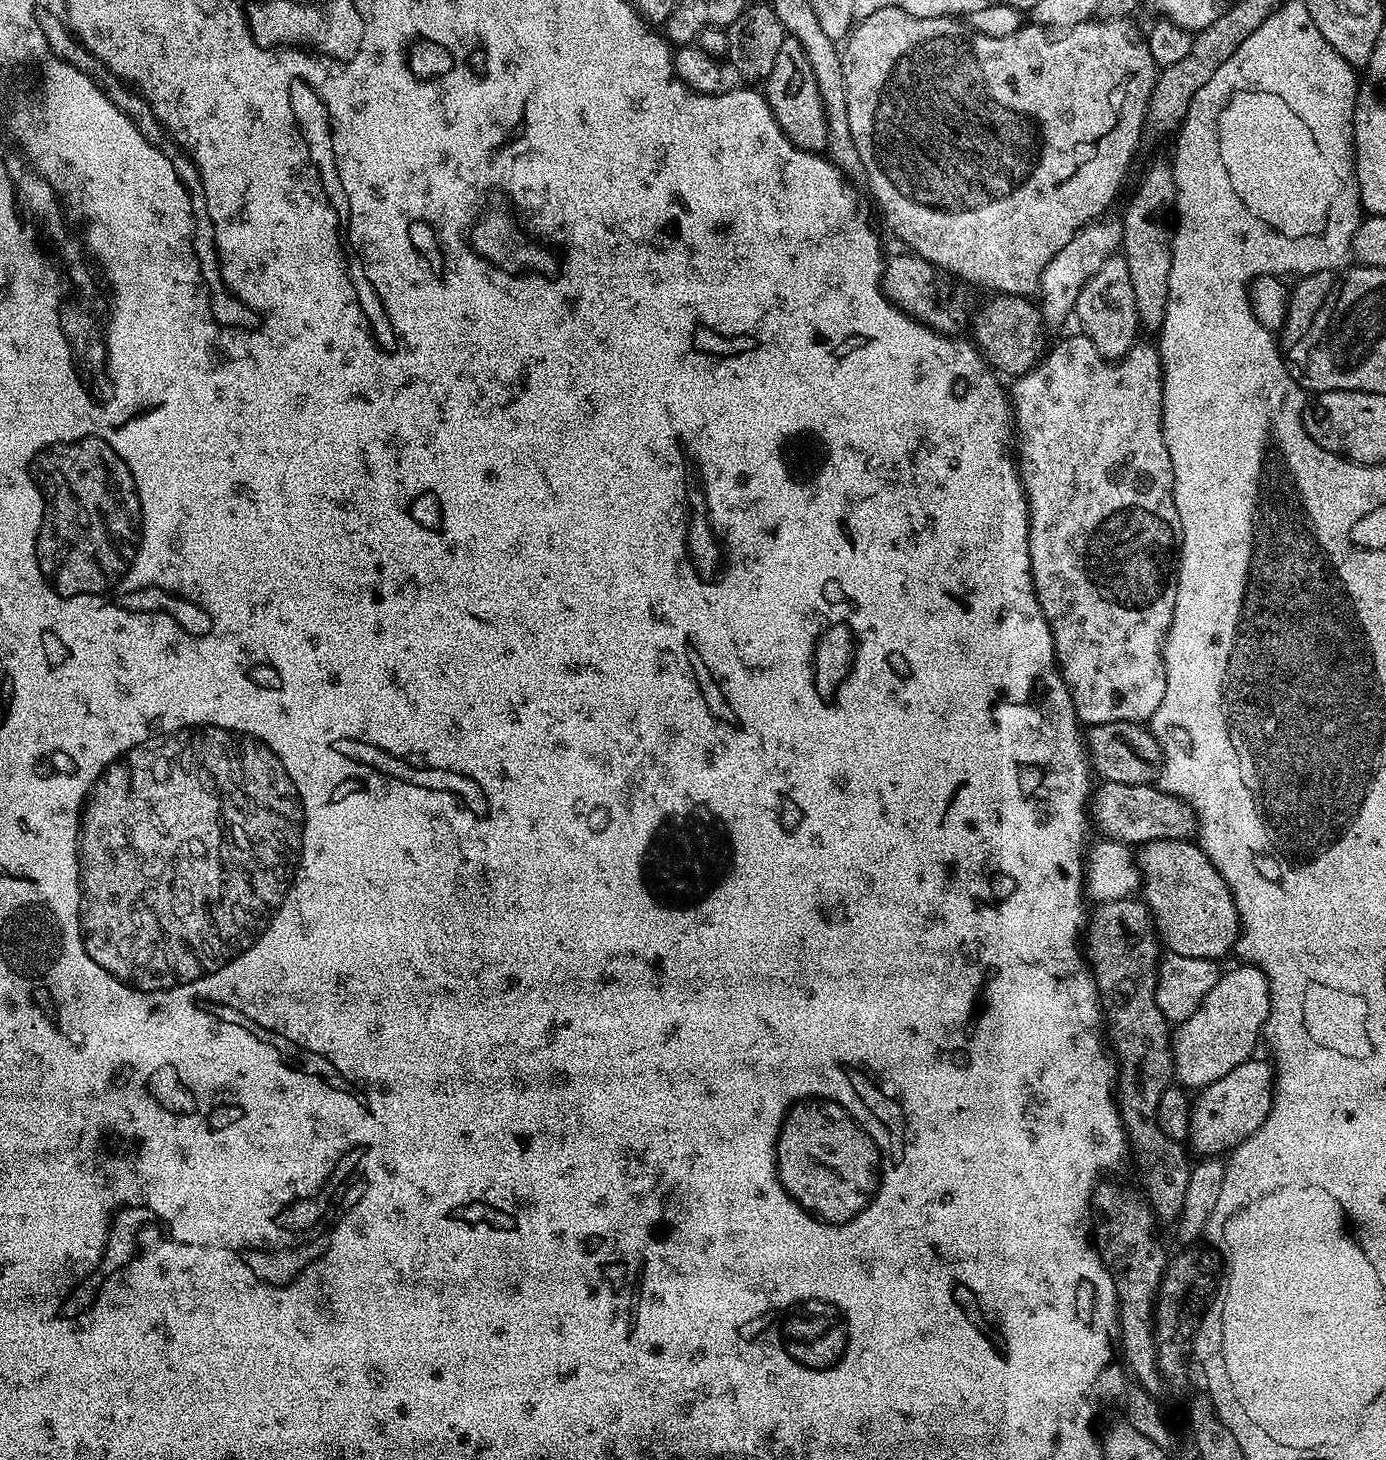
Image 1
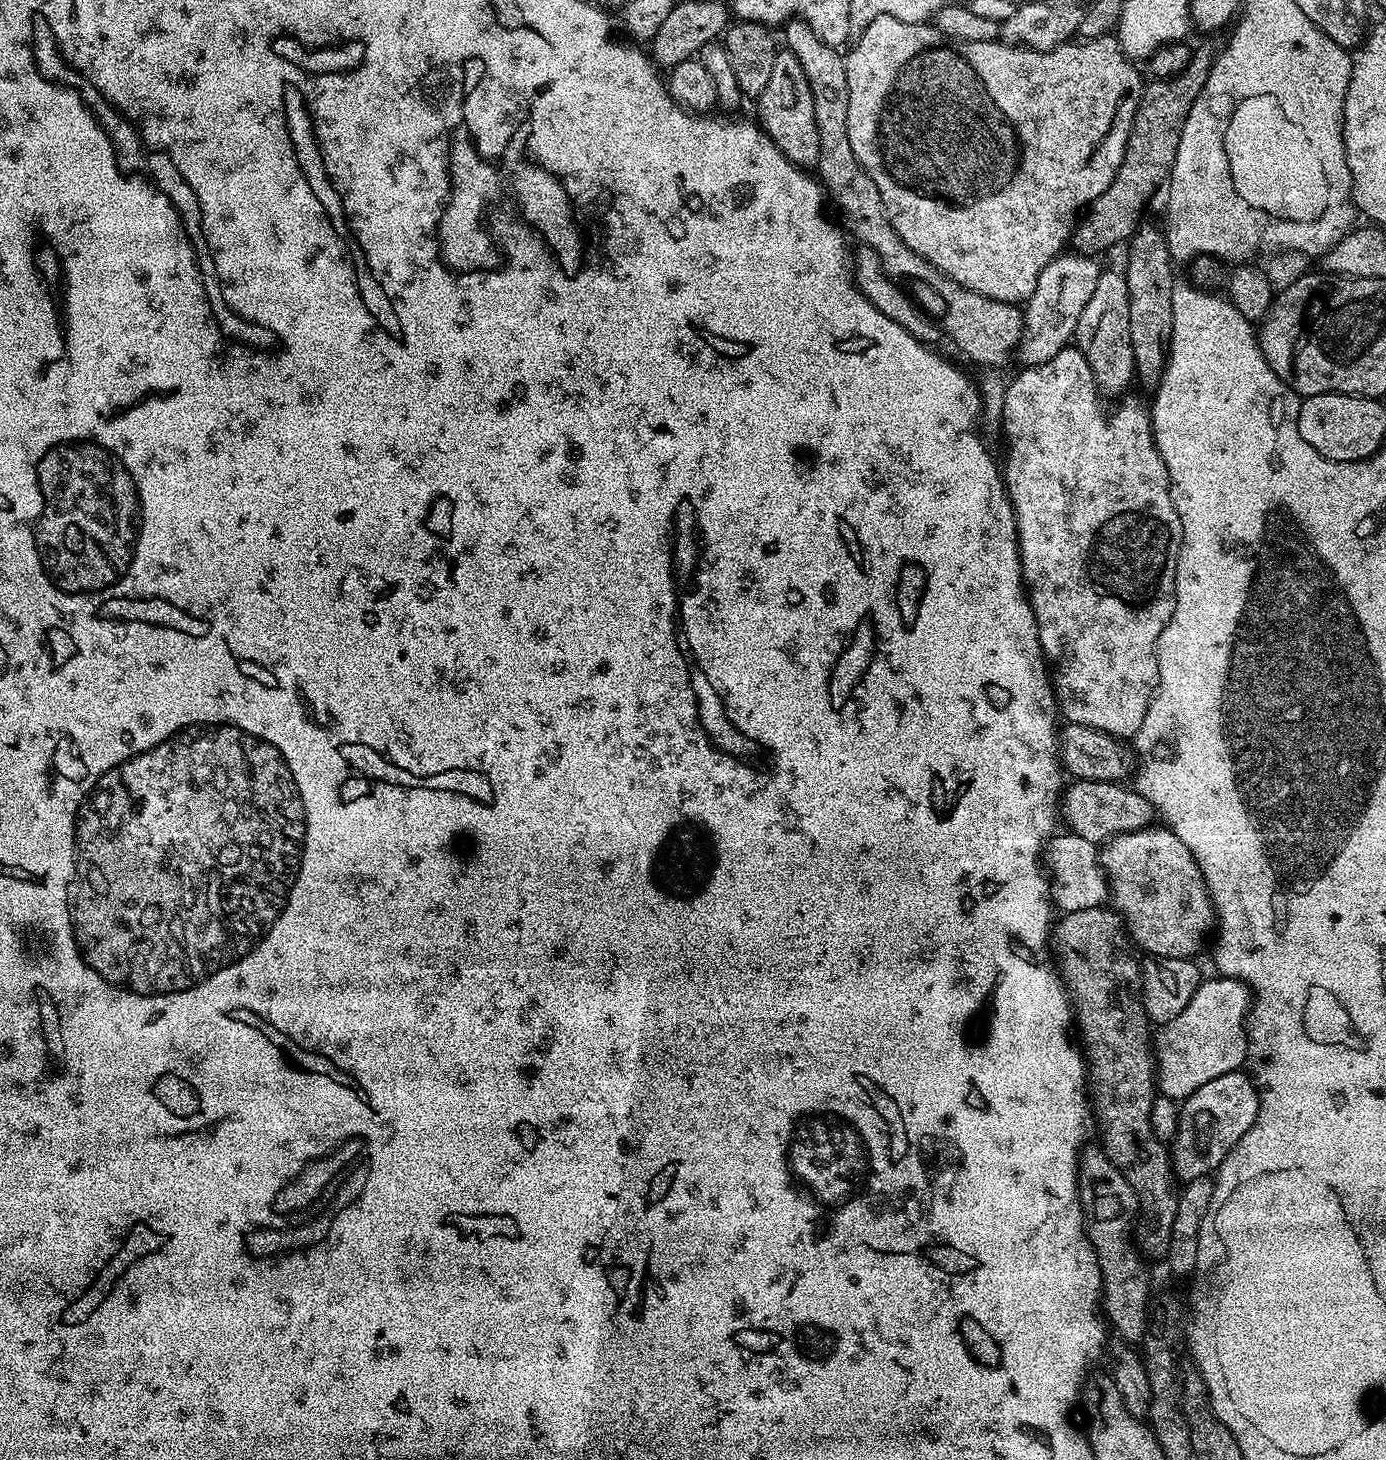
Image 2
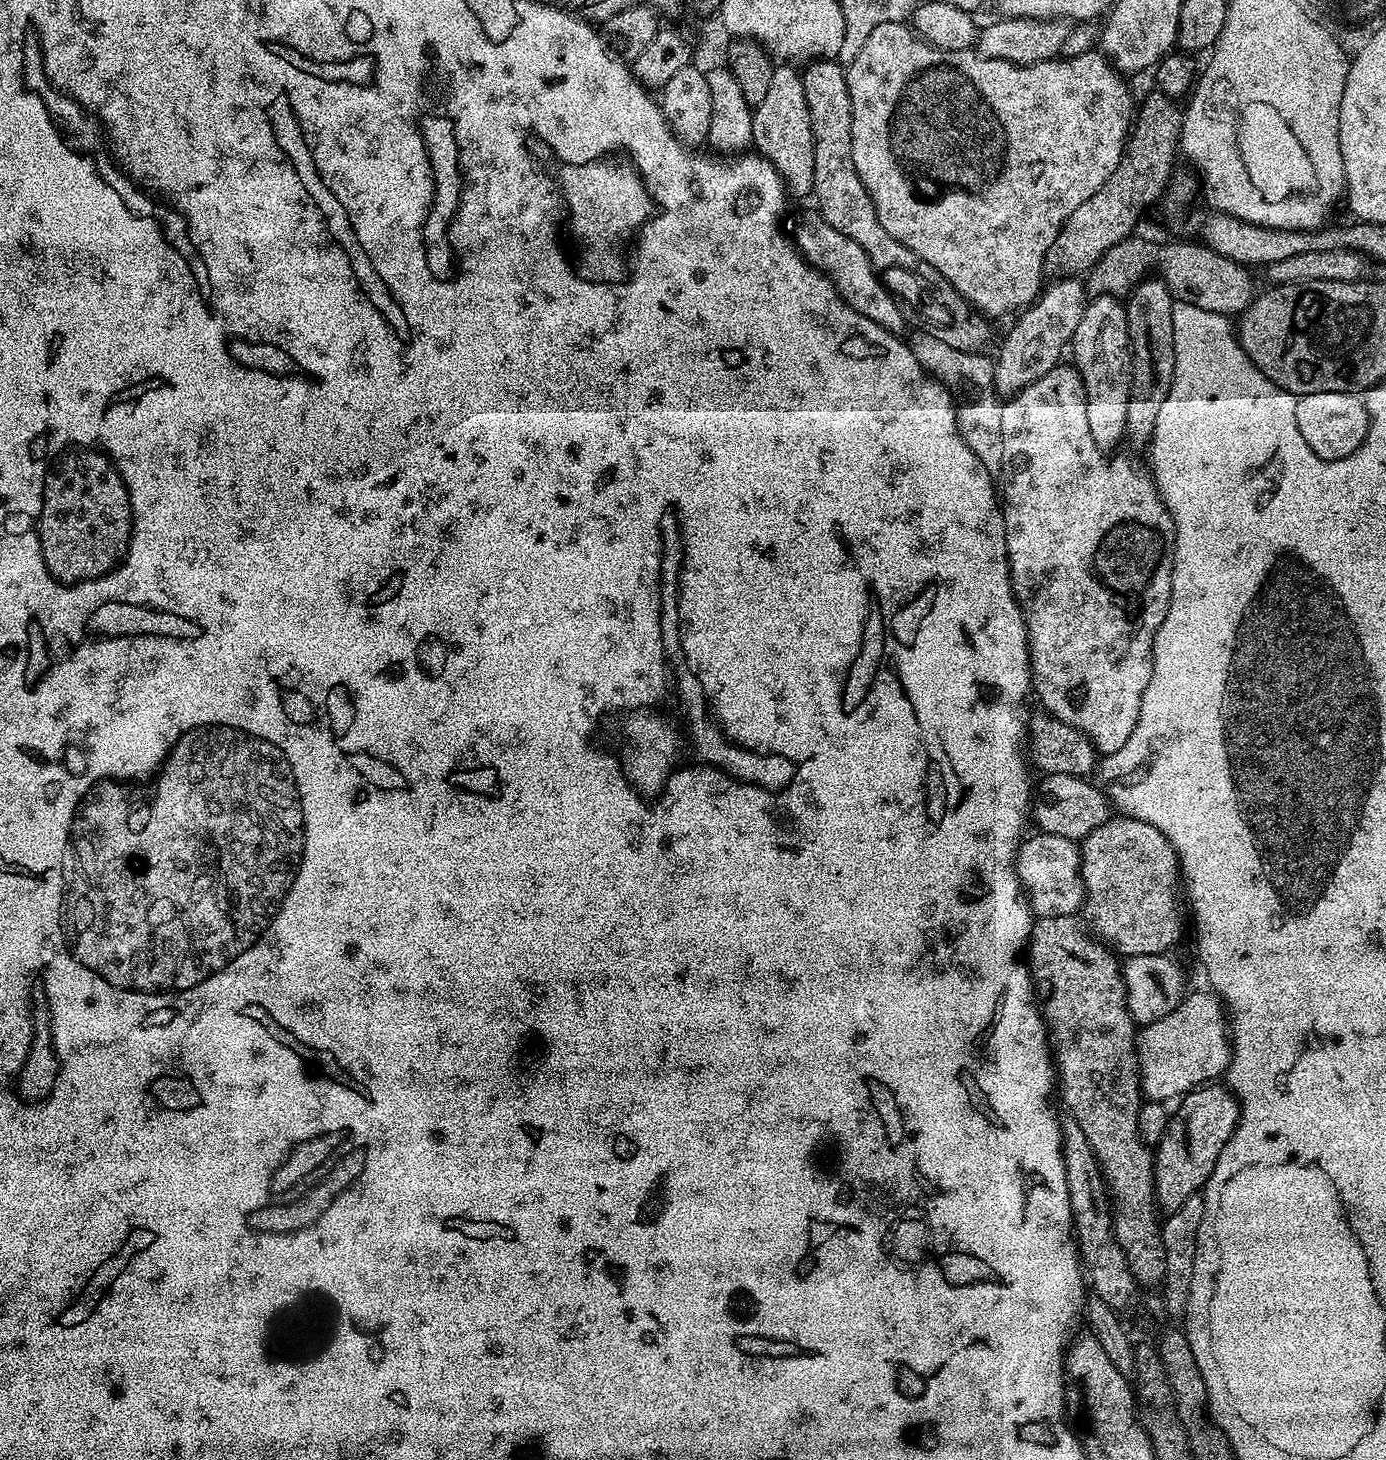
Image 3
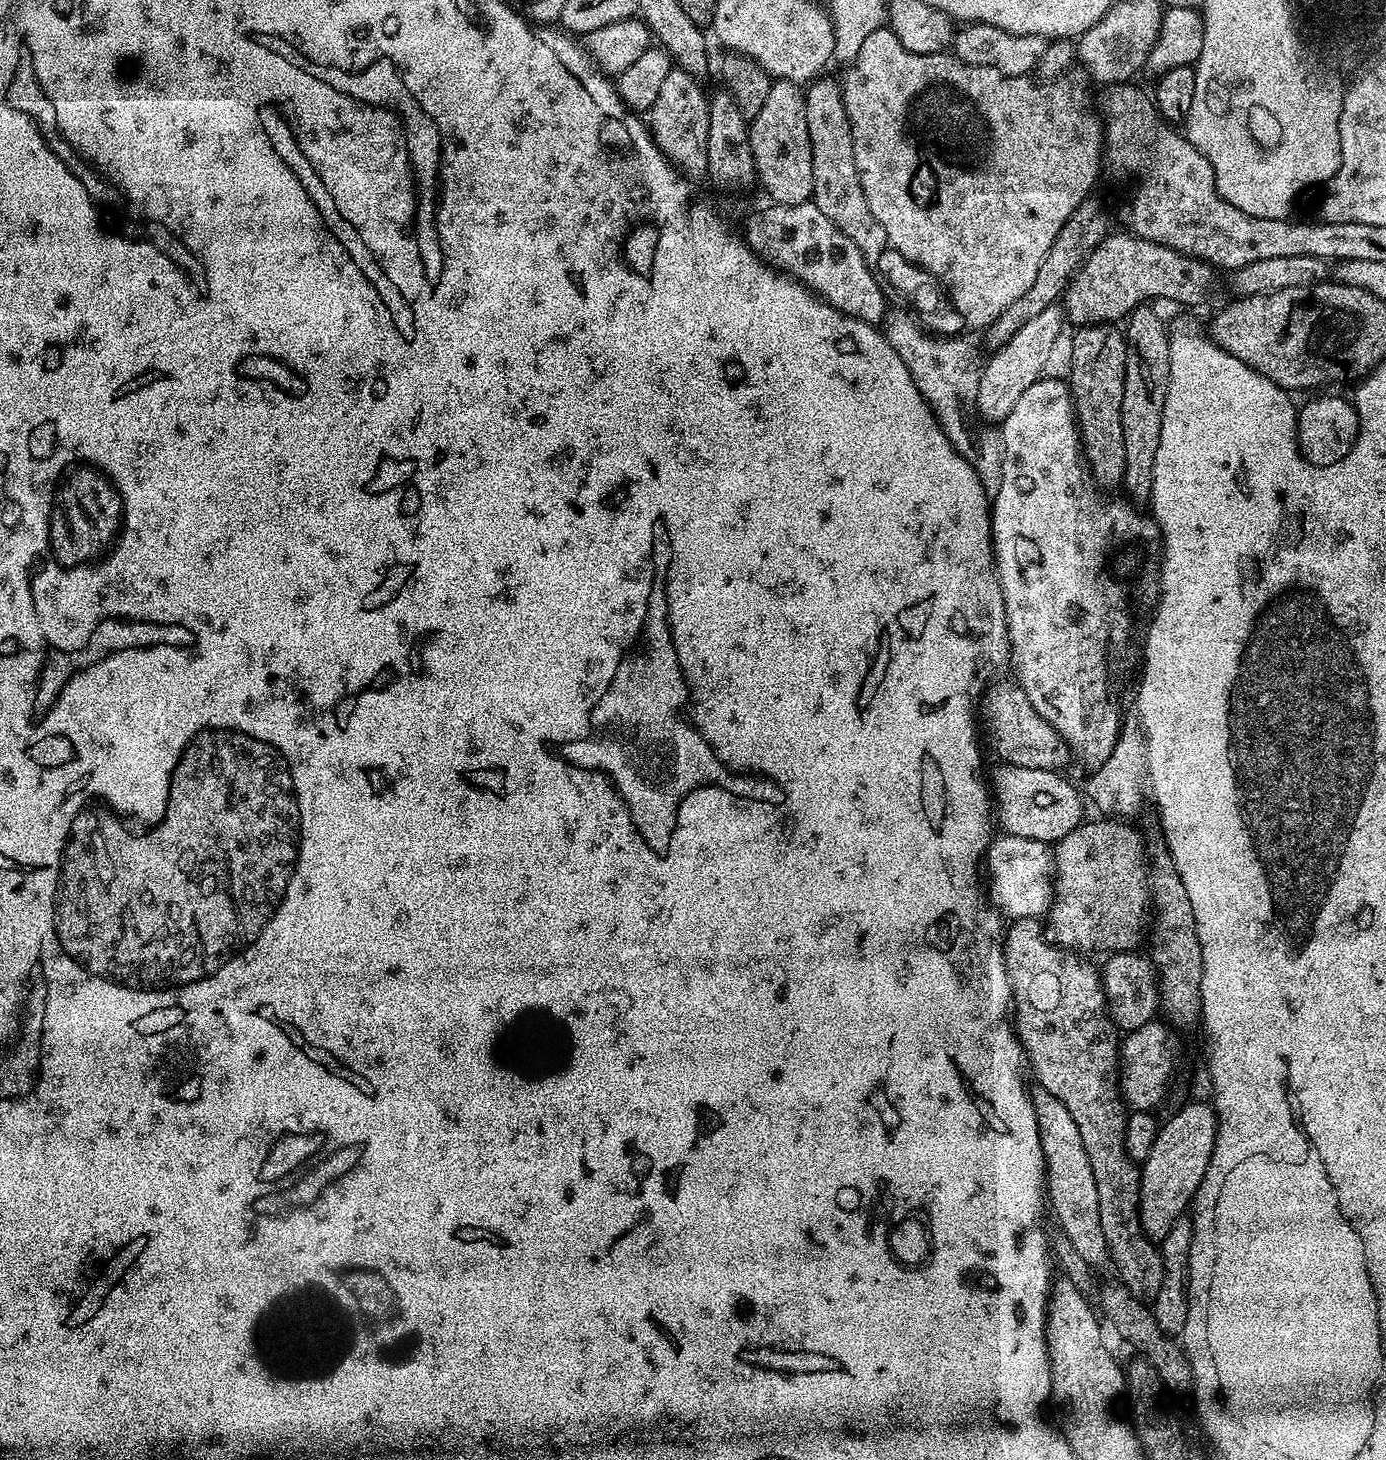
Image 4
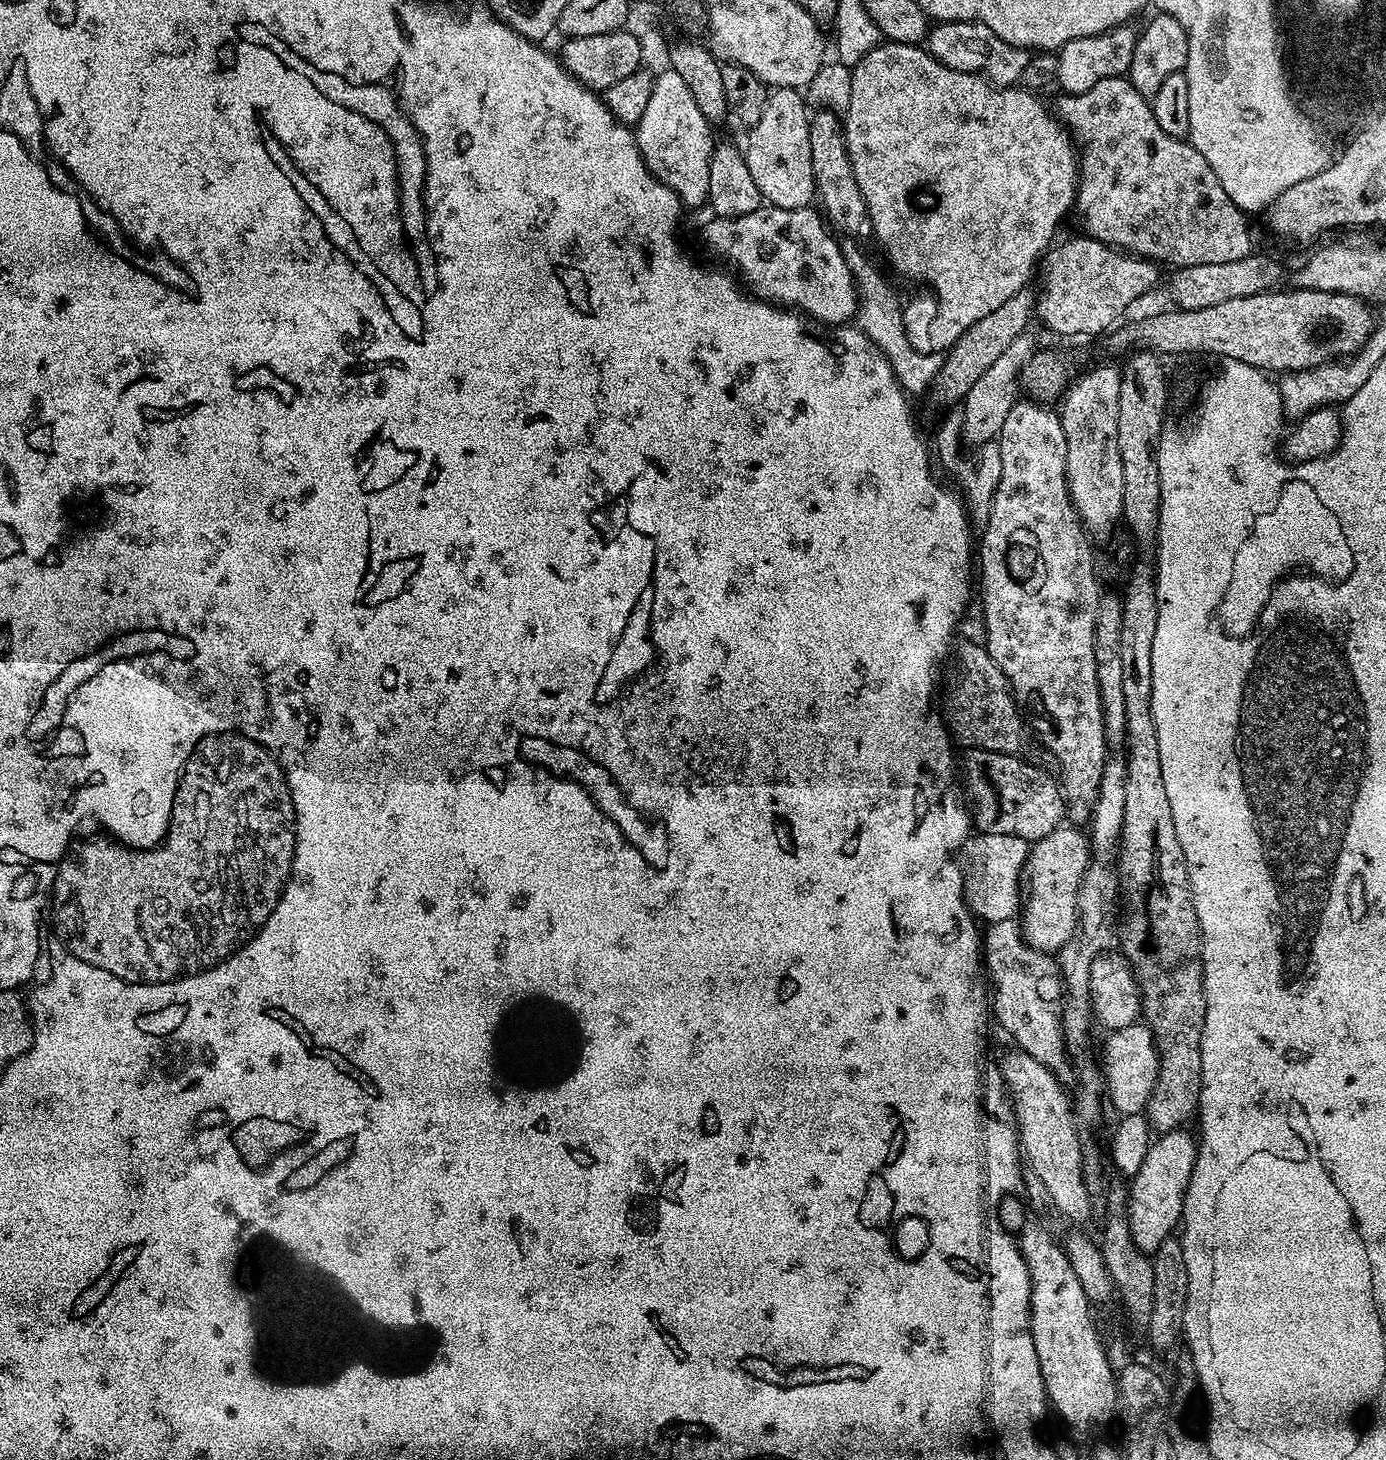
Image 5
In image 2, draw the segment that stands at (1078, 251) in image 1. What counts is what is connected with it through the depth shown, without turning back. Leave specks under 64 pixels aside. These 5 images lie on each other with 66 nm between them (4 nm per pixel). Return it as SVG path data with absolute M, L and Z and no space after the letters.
M1092 254L1068 255L1056 256L1042 270L1042 274L1038 274L1038 286L1034 286L1034 294L1030 294L1030 298L1023 305L1024 336L1020 339L1018 349L1018 360L1020 356L1021 365L1031 366L1046 362L1050 358L1054 358L1054 354L1058 354L1058 350L1067 348L1073 343L1078 318L1082 318L1082 306L1086 306L1086 302L1090 302L1090 294L1094 294L1094 286L1098 286L1098 278L1102 271L1102 265L1096 261L1099 259Z

